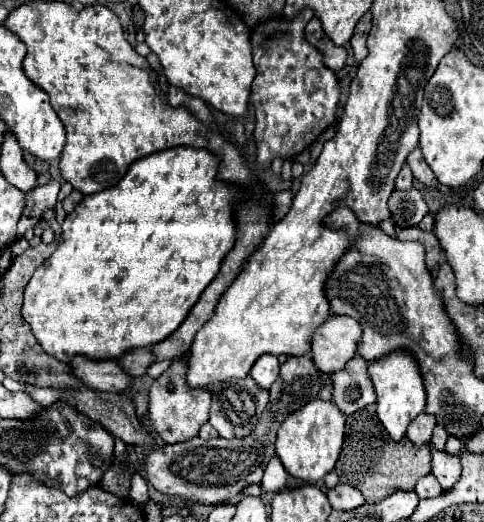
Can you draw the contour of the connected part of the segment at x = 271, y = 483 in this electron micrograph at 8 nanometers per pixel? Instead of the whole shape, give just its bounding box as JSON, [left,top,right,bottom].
[262,456,288,494]

